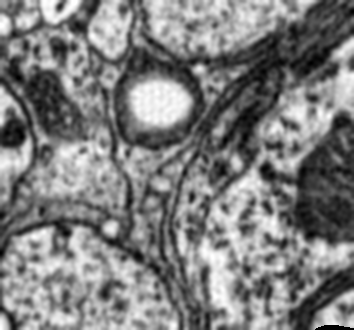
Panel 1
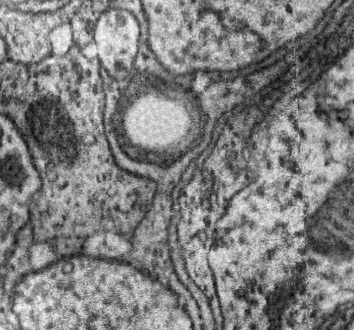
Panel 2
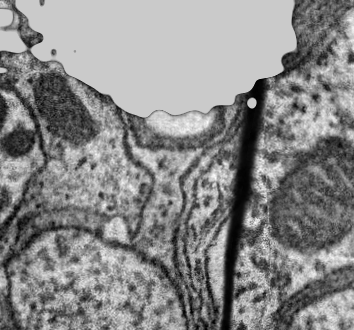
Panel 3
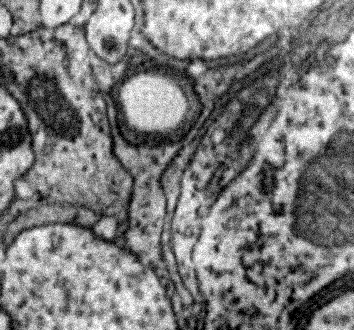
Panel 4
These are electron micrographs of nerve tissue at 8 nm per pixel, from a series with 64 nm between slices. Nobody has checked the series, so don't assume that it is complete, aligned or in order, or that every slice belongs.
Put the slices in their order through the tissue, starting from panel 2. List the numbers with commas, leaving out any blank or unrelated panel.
2, 3, 4, 1

